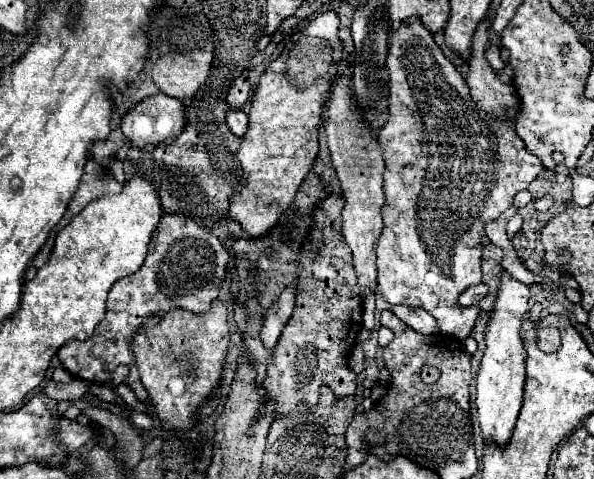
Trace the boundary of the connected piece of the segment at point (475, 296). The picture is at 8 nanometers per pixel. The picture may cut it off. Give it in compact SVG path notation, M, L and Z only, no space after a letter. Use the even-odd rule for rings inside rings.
M485 283L475 285L475 287L469 287L469 289L459 297L459 303L465 305L465 307L469 307L469 305L479 305L479 301L487 295L487 291L489 291L489 287L487 287Z

